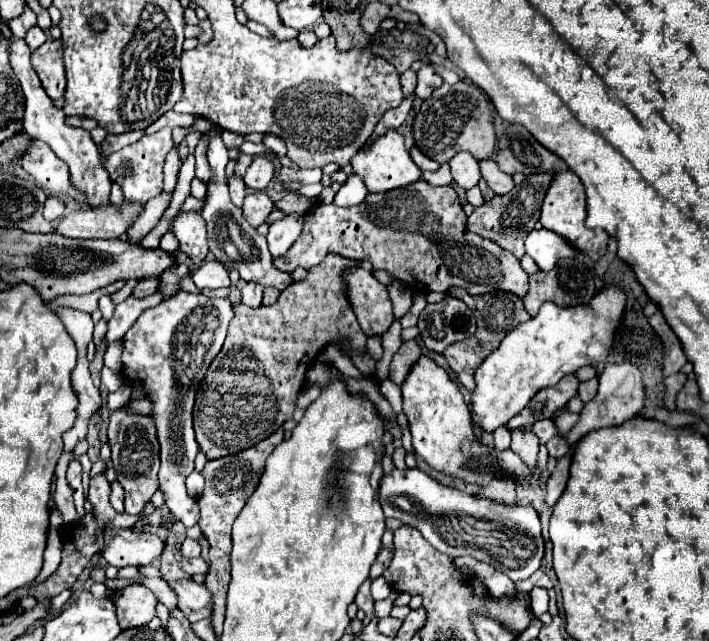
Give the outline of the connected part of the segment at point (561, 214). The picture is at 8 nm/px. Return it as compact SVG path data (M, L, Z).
M570 169L558 171L556 177L554 177L554 183L550 185L550 189L548 189L546 197L544 197L540 223L542 223L544 229L550 229L550 231L558 233L560 237L564 237L570 245L574 245L576 251L580 251L582 255L596 261L596 259L604 257L604 253L606 253L608 235L602 229L586 229L584 219L586 219L586 197L584 197L582 181Z

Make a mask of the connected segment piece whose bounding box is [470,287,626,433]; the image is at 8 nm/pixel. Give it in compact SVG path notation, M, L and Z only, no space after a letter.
M606 287L590 303L578 307L564 309L554 303L544 303L534 319L514 327L502 339L500 347L476 369L476 391L470 399L474 425L492 433L516 417L540 389L554 387L564 375L584 365L606 361L624 307L626 293L618 287Z

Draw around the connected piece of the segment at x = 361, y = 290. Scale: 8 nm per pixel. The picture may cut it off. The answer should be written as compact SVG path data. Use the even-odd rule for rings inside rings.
M356 267L344 273L346 293L366 337L382 335L394 321L388 289L372 277L372 271Z

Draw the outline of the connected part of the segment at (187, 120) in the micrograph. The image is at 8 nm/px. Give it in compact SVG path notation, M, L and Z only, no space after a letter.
M168 111L158 121L152 123L144 133L148 135L148 133L154 133L154 131L158 131L162 127L170 127L170 129L174 129L174 127L190 127L194 121L196 121L194 115L180 115L180 113Z

